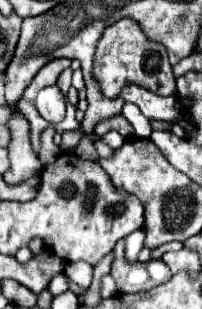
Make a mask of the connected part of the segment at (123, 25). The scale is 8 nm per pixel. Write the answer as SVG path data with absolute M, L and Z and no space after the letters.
M123 17L109 25L99 39L95 59L93 59L93 79L97 81L101 93L109 99L119 97L121 89L127 85L141 85L157 95L175 95L177 83L169 63L165 45L151 41L135 19Z

